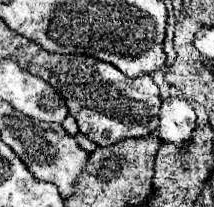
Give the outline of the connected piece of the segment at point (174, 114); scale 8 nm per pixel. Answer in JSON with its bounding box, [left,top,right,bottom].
[156,98,196,150]

